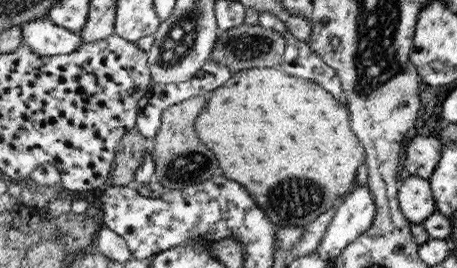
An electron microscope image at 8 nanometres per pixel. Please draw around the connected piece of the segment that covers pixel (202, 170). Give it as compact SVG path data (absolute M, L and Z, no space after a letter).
M194 96L178 104L169 106L161 116L161 125L154 136L154 149L151 151L155 165L155 180L169 189L184 189L207 182L214 174L222 174L218 160L212 150L208 150L194 132L194 120L204 108L206 98Z

